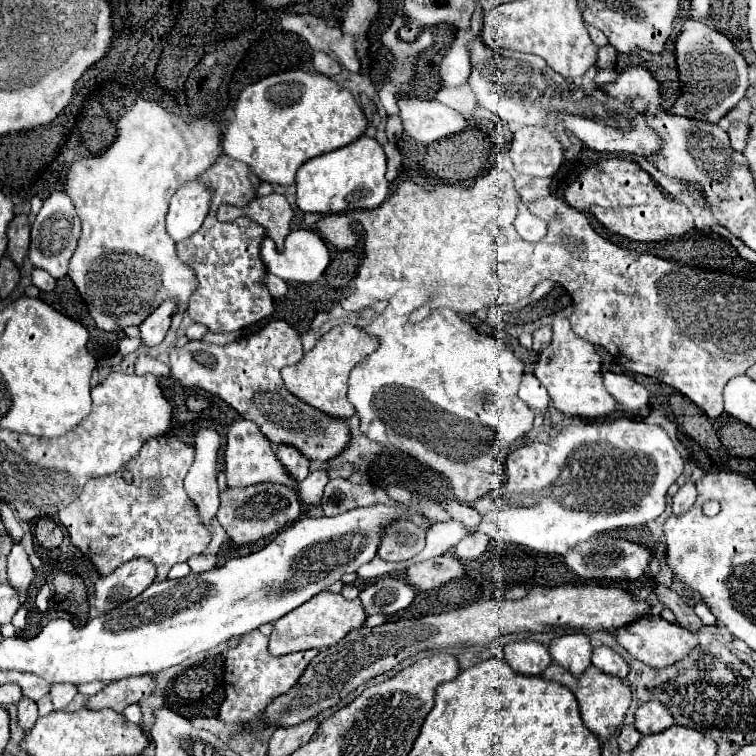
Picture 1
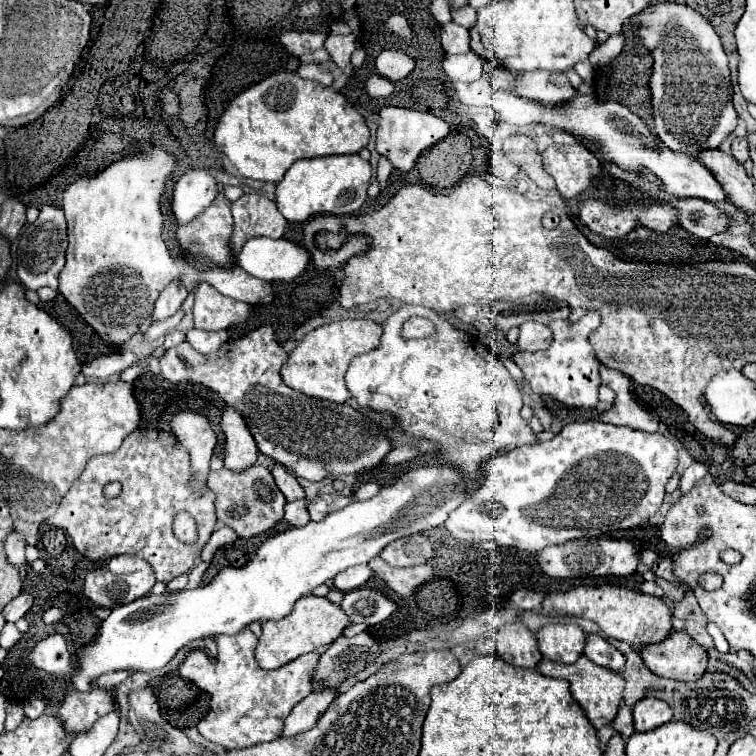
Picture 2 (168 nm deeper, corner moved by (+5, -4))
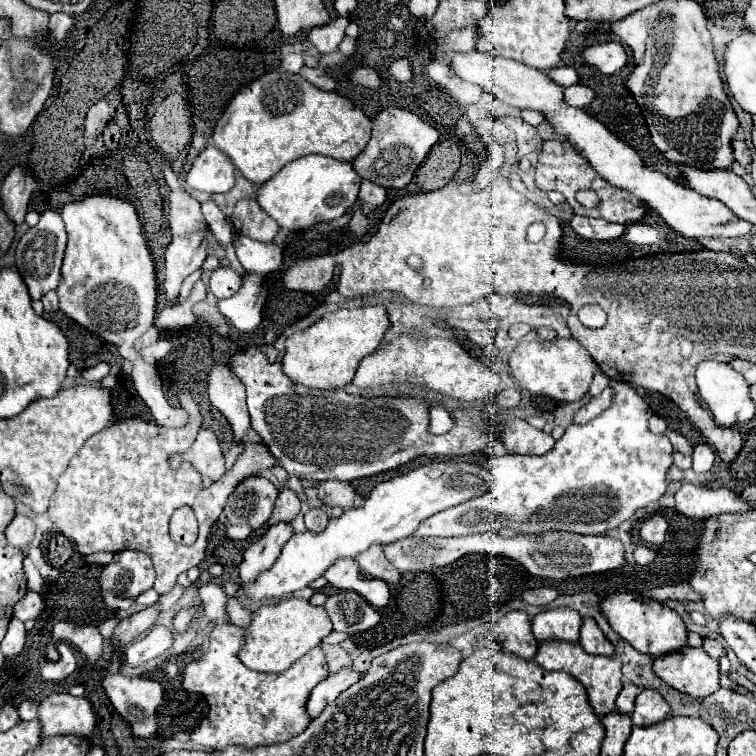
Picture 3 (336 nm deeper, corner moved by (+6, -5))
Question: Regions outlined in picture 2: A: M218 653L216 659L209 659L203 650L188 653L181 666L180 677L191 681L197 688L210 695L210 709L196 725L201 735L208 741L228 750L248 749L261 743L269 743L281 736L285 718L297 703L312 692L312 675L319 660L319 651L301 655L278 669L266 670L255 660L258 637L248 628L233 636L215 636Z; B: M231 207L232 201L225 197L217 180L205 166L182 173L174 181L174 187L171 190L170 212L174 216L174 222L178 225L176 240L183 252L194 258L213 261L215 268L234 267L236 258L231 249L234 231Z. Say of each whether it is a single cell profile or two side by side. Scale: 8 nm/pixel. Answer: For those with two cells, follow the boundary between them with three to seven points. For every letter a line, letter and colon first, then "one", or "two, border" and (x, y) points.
A: one
B: two, border (220, 190), (208, 207), (198, 216), (178, 226)

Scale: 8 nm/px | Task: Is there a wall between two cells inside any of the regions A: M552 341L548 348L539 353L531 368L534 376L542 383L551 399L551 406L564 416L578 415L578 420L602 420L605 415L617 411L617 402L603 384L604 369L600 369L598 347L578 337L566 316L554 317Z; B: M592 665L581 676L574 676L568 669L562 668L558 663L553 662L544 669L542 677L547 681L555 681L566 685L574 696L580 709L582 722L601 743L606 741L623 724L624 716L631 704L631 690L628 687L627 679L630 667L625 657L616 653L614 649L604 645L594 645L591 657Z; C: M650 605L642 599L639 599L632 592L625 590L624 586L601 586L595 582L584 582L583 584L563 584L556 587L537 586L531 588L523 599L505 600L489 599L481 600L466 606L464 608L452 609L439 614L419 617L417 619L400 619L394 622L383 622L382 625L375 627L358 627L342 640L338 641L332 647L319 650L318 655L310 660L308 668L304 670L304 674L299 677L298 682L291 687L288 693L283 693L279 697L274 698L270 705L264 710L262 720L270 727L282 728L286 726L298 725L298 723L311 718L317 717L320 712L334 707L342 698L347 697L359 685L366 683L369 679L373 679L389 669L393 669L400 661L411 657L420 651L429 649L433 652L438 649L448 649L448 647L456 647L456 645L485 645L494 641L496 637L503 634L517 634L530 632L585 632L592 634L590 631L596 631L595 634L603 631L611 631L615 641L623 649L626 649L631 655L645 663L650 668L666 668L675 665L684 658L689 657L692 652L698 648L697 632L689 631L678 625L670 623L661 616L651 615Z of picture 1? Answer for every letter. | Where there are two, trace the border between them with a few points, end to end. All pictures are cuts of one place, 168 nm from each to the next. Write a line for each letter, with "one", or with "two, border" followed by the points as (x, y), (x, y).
A: one
B: two, border (592, 665), (608, 674), (624, 680)
C: two, border (649, 615), (641, 616), (631, 623), (616, 628), (612, 632)

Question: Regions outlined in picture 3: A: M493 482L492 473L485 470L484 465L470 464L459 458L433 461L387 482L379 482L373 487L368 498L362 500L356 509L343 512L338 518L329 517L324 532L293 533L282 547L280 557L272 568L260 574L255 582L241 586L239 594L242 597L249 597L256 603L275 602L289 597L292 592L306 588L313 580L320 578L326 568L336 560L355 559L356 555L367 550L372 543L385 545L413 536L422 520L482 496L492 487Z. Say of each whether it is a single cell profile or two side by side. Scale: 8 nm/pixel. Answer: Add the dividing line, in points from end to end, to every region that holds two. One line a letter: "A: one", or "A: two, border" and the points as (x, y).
A: one

